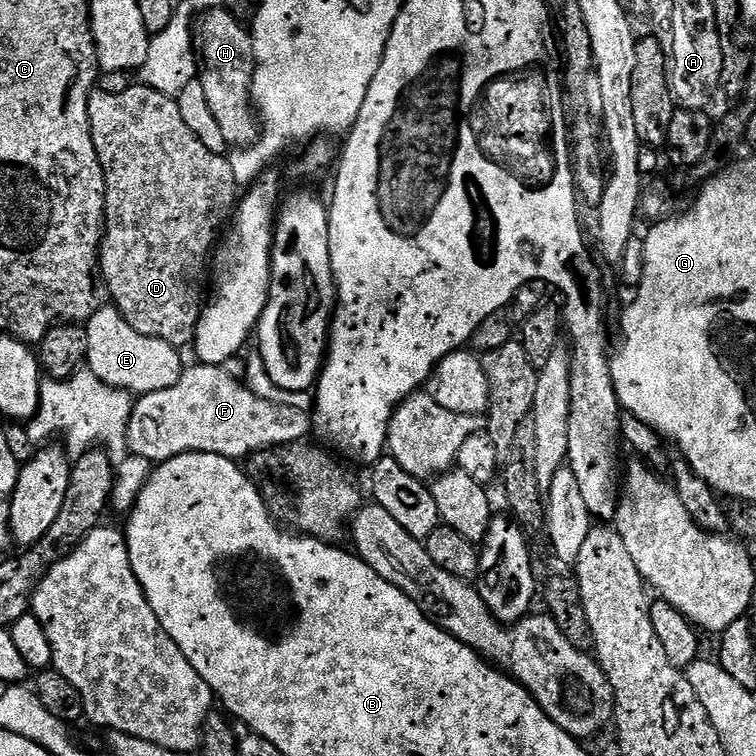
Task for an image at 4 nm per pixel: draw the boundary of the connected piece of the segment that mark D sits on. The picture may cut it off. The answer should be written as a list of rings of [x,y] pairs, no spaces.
[[[130,86],[122,90],[122,94],[93,91],[92,97],[88,100],[88,113],[90,114],[90,130],[94,138],[94,150],[98,154],[104,171],[105,233],[104,240],[100,244],[100,272],[104,275],[107,295],[114,307],[126,318],[126,322],[130,322],[130,326],[138,330],[138,334],[146,334],[150,338],[162,338],[162,342],[173,344],[177,350],[183,349],[183,344],[191,345],[196,338],[200,309],[206,296],[206,277],[210,272],[210,253],[217,247],[218,237],[225,225],[233,219],[234,209],[238,204],[236,172],[232,169],[227,155],[219,156],[214,154],[214,150],[206,150],[206,146],[202,146],[202,142],[194,138],[190,126],[186,126],[186,122],[182,119],[182,112],[178,110],[175,99],[153,88]]]

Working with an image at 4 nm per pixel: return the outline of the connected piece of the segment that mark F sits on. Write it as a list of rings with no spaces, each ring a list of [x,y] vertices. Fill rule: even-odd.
[[[193,365],[185,367],[174,386],[141,396],[133,403],[128,428],[131,455],[159,462],[187,452],[201,452],[240,462],[266,448],[299,444],[307,432],[313,431],[305,409],[258,398],[247,383],[230,378],[221,365]]]

